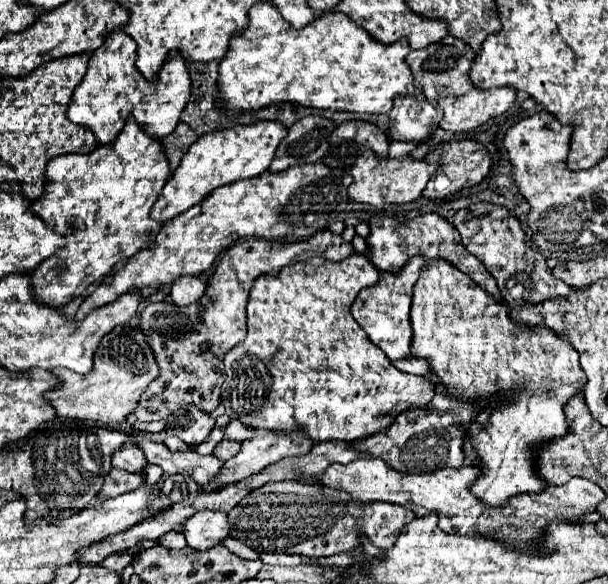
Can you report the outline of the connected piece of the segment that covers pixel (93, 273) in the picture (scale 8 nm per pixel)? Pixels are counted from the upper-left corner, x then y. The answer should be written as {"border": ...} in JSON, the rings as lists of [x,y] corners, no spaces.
{"border":[[[129,116],[125,128],[121,130],[121,134],[113,144],[97,146],[87,156],[69,154],[69,156],[57,156],[49,160],[45,170],[43,194],[31,204],[31,208],[35,216],[39,216],[43,222],[53,224],[53,228],[61,232],[63,248],[57,250],[47,260],[43,260],[35,270],[27,274],[31,278],[33,298],[49,308],[61,308],[69,300],[81,296],[81,292],[89,284],[105,276],[115,264],[119,264],[125,258],[131,258],[141,248],[147,248],[153,242],[153,236],[157,236],[157,232],[161,230],[161,224],[151,220],[149,212],[157,196],[161,194],[169,172],[171,170],[163,154],[161,142],[149,138],[133,120],[133,116]]]}

